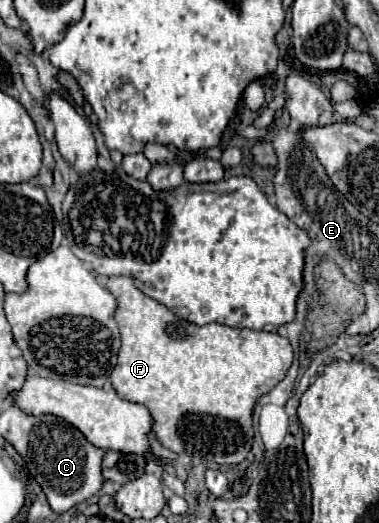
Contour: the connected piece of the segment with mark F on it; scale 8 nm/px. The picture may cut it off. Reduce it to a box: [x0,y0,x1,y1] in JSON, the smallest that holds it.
[107,276,293,466]

